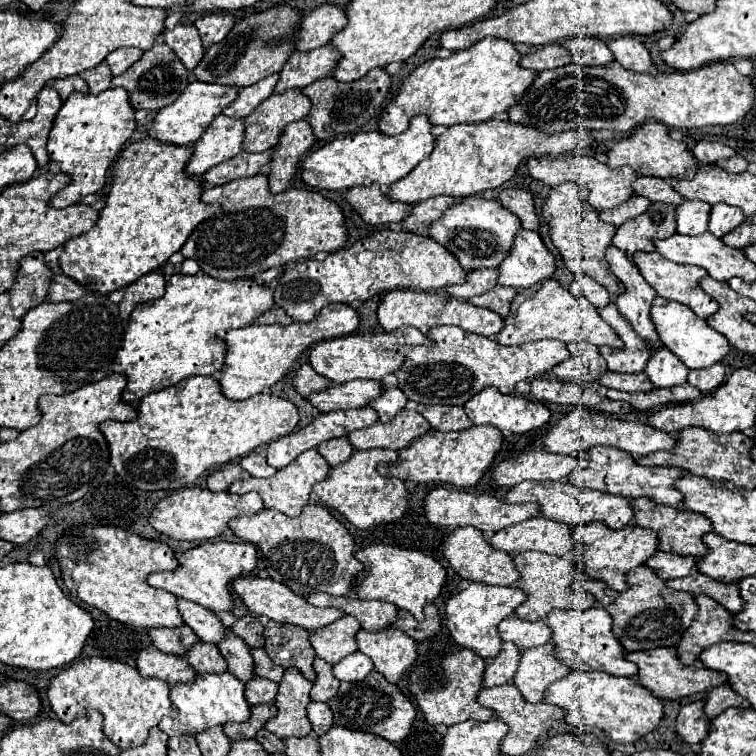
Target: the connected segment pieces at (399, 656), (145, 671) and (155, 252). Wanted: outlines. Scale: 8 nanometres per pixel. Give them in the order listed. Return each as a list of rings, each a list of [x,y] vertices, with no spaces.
[[[393,626],[383,632],[359,630],[357,644],[359,652],[367,654],[375,662],[375,670],[393,684],[407,676],[419,658],[417,642]]]
[[[149,646],[139,652],[137,658],[137,670],[145,678],[159,678],[173,684],[179,682],[193,682],[195,680],[195,670],[189,666],[185,658],[177,658],[171,654],[163,654],[155,646]]]
[[[151,136],[129,144],[113,164],[111,190],[107,194],[107,204],[101,210],[97,224],[89,232],[71,238],[65,244],[65,252],[59,258],[63,274],[75,278],[81,284],[91,286],[93,290],[109,294],[121,286],[129,286],[147,272],[163,266],[171,254],[181,250],[183,242],[195,230],[195,226],[219,212],[217,206],[201,202],[203,180],[199,176],[191,176],[185,170],[191,156],[193,146],[165,144]]]

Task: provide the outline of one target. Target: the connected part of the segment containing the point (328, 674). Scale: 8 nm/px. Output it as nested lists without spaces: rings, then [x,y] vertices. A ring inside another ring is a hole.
[[[317,658],[315,660],[315,672],[317,672],[317,680],[313,684],[313,690],[311,690],[311,700],[317,700],[317,702],[329,702],[337,696],[337,690],[339,690],[339,680],[333,676],[333,666],[327,664],[325,660]]]

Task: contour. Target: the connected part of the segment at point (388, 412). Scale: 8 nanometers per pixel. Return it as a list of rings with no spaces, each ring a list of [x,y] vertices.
[[[387,382],[383,396],[379,396],[377,400],[371,402],[371,406],[379,412],[381,422],[391,422],[391,418],[401,408],[405,408],[405,404],[407,404],[407,396],[403,396],[403,392],[393,382]]]

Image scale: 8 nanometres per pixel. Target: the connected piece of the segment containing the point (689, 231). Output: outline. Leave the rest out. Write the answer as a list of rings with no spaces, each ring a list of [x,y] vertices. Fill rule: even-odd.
[[[685,200],[677,208],[677,232],[687,234],[687,236],[697,236],[707,230],[707,220],[709,220],[709,204],[703,204],[701,200]]]

